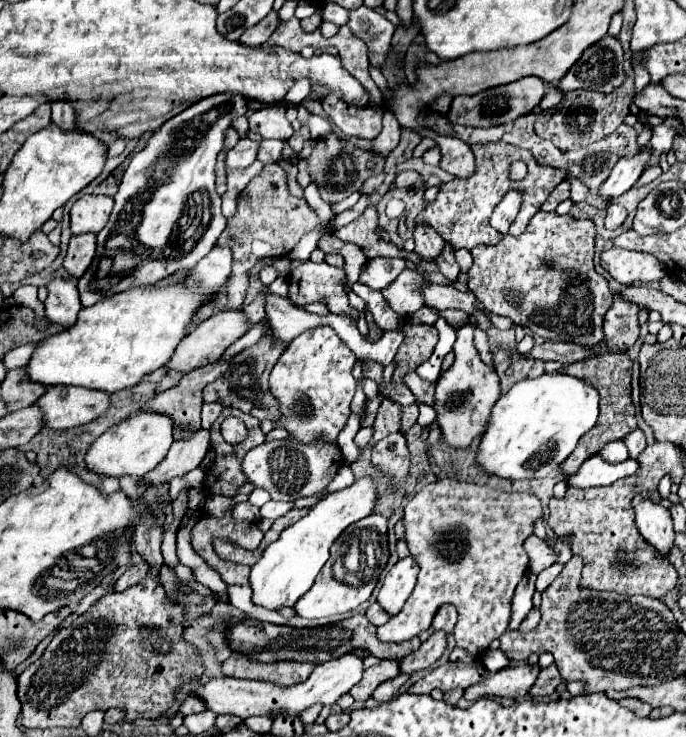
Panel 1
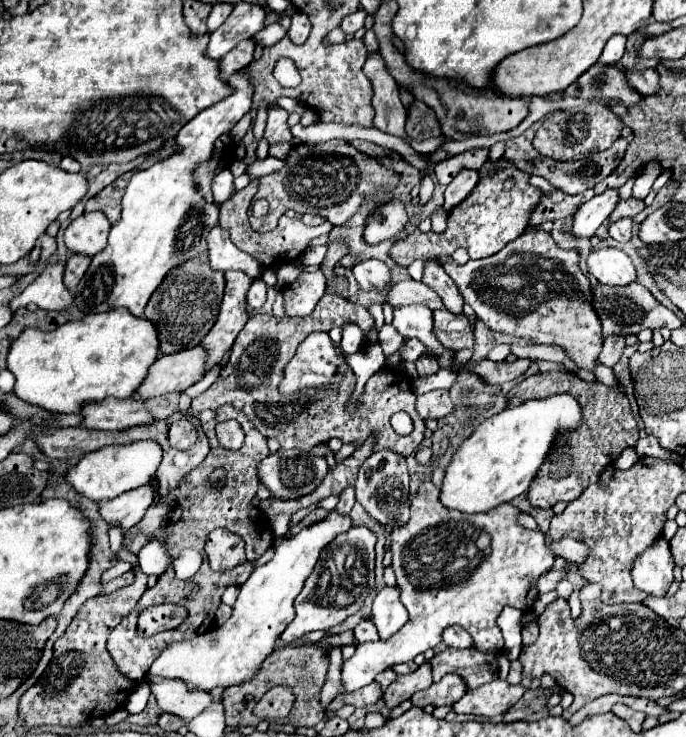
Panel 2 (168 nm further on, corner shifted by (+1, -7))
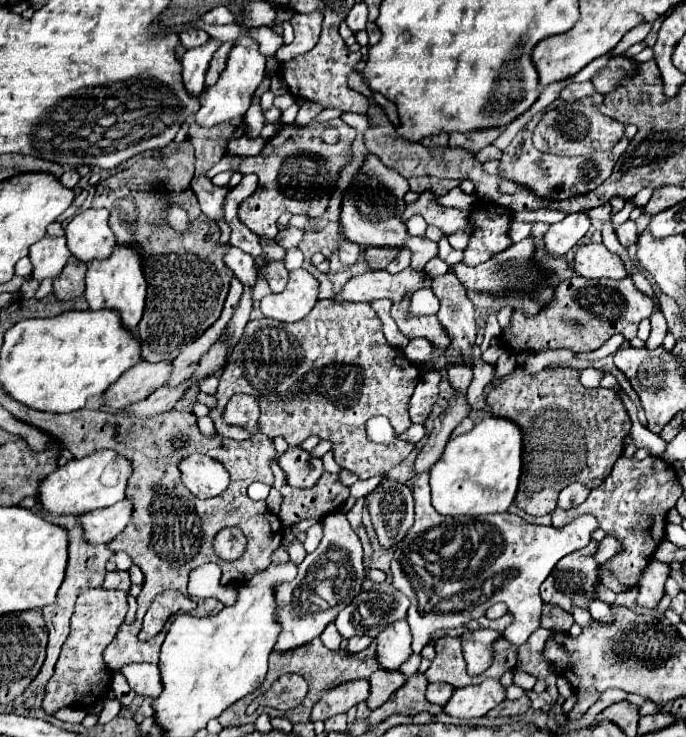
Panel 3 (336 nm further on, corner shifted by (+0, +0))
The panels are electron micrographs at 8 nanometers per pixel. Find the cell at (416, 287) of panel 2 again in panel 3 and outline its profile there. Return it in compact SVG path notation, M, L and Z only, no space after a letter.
M406 268L398 274L376 270L376 272L364 272L350 278L332 300L334 302L344 302L344 300L346 302L372 302L378 298L390 298L394 302L400 302L404 294L420 290L420 288L430 288L430 286L432 286L432 278L412 268Z

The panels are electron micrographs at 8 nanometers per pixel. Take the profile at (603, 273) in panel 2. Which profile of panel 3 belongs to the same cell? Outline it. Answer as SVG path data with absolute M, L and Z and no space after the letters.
M602 242L584 244L574 254L574 270L584 278L614 278L620 280L626 276L624 262L620 256L612 254Z

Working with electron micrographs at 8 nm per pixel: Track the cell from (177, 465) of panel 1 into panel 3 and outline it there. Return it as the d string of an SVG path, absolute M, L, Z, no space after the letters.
M128 498L116 502L114 506L82 514L78 518L78 524L82 526L86 544L94 546L94 544L106 544L114 540L120 534L120 530L124 530L124 526L128 524L130 514L132 514L132 506Z

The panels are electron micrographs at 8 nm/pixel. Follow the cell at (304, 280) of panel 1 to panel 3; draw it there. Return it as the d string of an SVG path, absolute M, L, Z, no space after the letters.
M306 270L290 272L290 280L284 292L268 294L260 302L264 318L274 318L280 322L302 320L318 302L318 280Z

